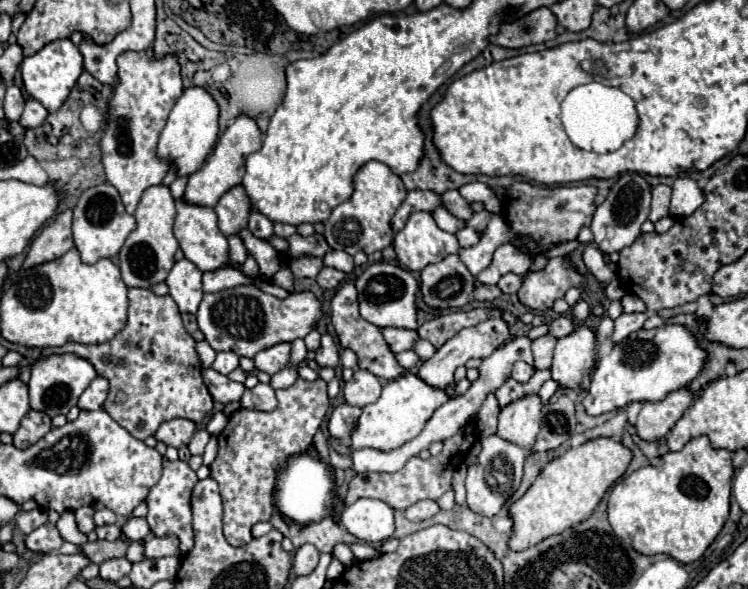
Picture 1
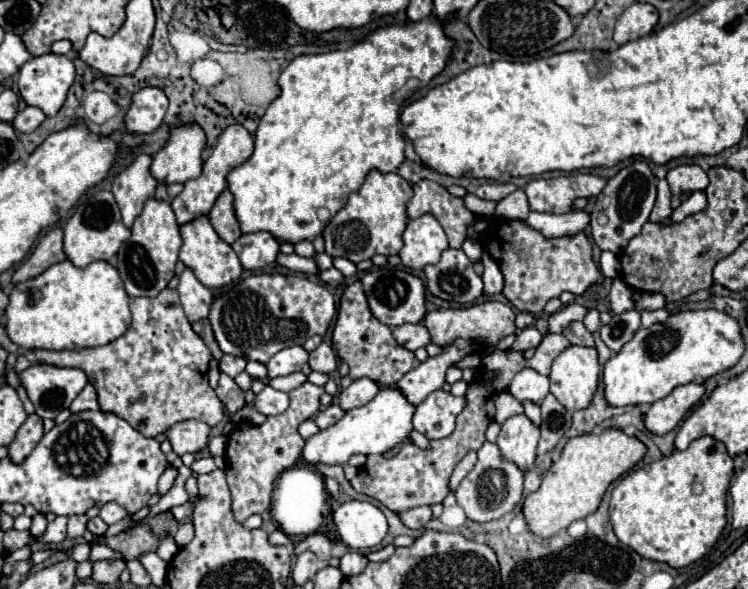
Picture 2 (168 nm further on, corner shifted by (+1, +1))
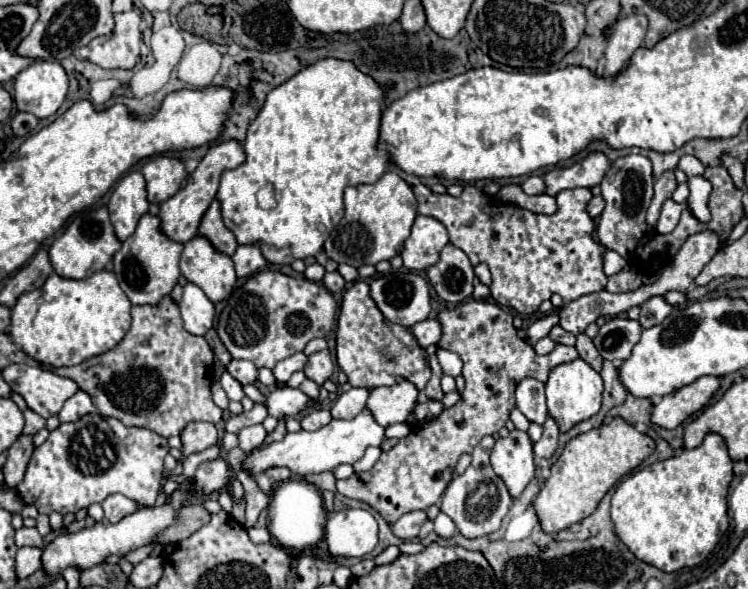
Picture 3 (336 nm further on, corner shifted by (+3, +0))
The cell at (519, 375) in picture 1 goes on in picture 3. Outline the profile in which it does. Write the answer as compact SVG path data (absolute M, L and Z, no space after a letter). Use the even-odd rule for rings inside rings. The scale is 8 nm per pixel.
M523 378L515 390L515 404L527 416L527 420L543 424L547 418L545 384L535 378Z

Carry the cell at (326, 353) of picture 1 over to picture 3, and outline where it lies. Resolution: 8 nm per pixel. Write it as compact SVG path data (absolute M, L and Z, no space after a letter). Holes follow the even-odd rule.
M321 350L309 356L307 364L305 364L305 376L311 378L313 382L317 382L319 386L331 378L333 374L333 362L331 362L331 354L329 350Z

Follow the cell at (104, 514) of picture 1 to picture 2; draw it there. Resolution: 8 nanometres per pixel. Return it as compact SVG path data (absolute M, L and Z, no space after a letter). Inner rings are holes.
M111 501L111 503L105 503L103 507L101 507L101 511L99 511L99 517L107 523L107 525L113 525L113 523L117 523L117 521L121 521L121 519L125 519L129 515L129 511L127 509L123 509L119 503L115 503L115 501Z

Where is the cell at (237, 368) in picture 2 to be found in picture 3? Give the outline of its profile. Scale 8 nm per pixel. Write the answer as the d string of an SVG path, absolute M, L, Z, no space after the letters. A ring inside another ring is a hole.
M231 360L227 372L241 384L253 384L257 380L257 366L249 360Z

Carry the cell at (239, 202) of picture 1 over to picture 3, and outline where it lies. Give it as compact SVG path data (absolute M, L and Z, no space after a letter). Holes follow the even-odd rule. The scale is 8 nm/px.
M213 200L209 210L205 212L203 220L201 220L201 226L199 226L199 234L209 238L209 242L221 250L223 254L233 254L235 248L239 246L237 240L235 240L235 234L223 224L223 216L221 216L221 204L219 200Z

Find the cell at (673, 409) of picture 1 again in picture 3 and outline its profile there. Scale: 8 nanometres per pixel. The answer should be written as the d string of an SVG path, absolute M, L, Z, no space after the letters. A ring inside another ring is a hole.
M703 376L703 378L695 380L693 384L687 384L675 392L663 396L661 402L657 406L653 406L651 422L661 428L667 428L667 430L677 428L689 416L693 416L701 408L705 408L709 404L709 400L713 398L713 394L717 392L717 388L719 388L719 378Z

